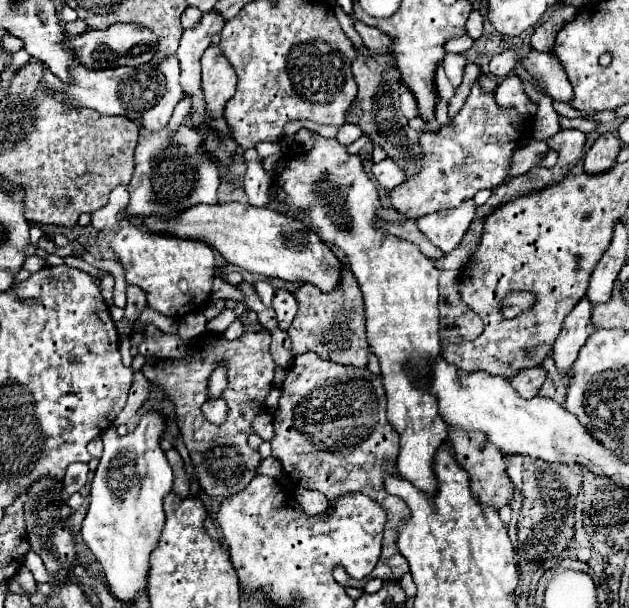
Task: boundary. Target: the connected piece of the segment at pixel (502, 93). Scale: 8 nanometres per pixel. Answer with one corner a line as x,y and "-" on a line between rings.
510,74
508,78
504,78
500,82
500,86
496,88
496,94
494,94
496,102
500,102
502,108
516,108
518,114
522,118
532,118
538,110
536,102
532,102
524,90
524,82
520,76
516,74

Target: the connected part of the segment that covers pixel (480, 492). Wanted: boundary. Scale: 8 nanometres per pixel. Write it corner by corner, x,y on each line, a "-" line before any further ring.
454,430
450,432
450,442
454,448
454,456
456,460
466,468
466,472
470,474
472,480
472,494
476,496
478,502
482,504
490,504
494,508
502,508
508,504
510,496
512,496
512,482
506,476
506,456
496,450
494,446
488,446
486,436
480,432
468,432
464,434
462,430

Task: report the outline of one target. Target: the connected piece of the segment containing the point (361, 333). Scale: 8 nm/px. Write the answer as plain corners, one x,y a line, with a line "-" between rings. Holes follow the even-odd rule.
348,270
342,274
342,282
336,290
324,294
316,286
304,284
296,292
298,302
298,314
292,320
288,334
292,338
292,352
304,354
308,350
316,352
320,358
366,368
368,364
368,342
366,342
366,318
364,318
364,304
362,304
362,292
354,278
354,274
-
344,300
348,300
348,320
346,320
346,308

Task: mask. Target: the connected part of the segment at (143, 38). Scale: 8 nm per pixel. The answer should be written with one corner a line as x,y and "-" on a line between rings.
114,24
106,30
92,30
88,28
84,34
68,36
66,42
68,50
74,54
76,62
88,70
100,68
116,68
116,66
140,66
154,58
156,52
156,34
148,28
138,28
136,24

